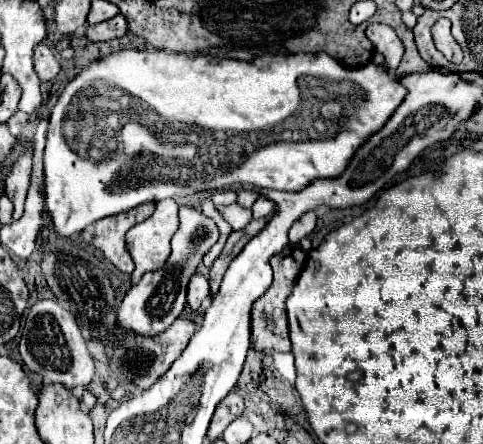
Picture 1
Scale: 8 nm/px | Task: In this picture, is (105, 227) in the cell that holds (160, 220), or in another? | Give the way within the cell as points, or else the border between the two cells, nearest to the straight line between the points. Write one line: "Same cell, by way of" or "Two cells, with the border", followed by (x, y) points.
Two cells, with the border (129, 277), (134, 271), (135, 264), (126, 244), (126, 234), (128, 230), (132, 229), (132, 226), (143, 222), (154, 213), (155, 203)

